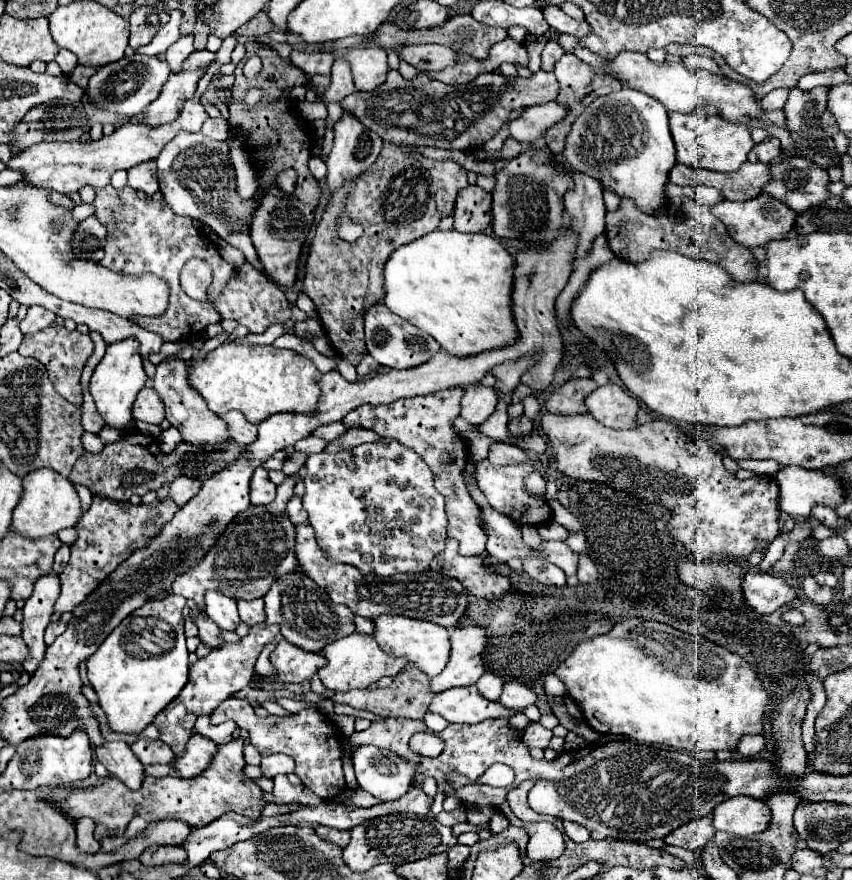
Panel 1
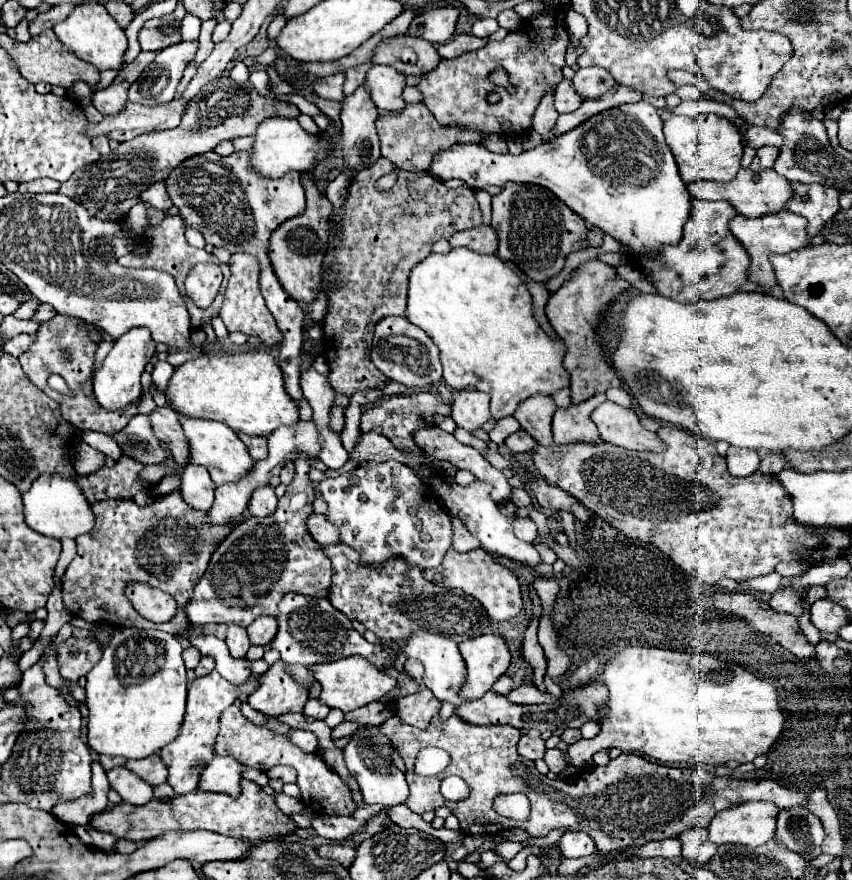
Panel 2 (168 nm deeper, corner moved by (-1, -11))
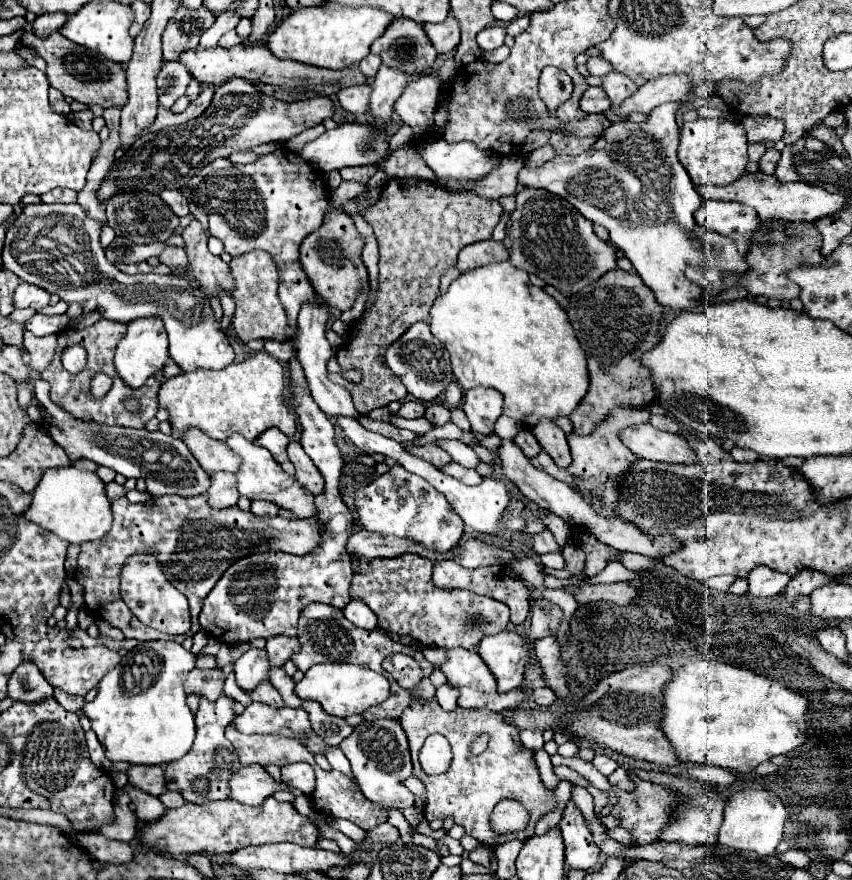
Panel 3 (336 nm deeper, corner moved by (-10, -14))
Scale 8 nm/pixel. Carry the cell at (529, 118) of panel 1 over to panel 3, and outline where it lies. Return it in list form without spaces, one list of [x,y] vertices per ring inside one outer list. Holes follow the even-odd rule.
[[[660,76],[656,80],[650,80],[642,84],[628,100],[622,104],[612,104],[604,116],[610,122],[626,120],[632,112],[642,112],[648,114],[652,108],[664,104],[664,102],[674,102],[674,100],[684,100],[692,92],[692,84],[686,76]]]

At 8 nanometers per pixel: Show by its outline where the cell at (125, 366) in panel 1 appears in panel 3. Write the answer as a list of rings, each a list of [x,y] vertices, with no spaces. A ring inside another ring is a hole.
[[[140,318],[128,324],[128,332],[126,336],[120,340],[116,354],[114,354],[114,368],[118,372],[118,376],[132,388],[138,390],[144,386],[144,382],[156,372],[160,370],[166,362],[168,362],[168,338],[166,338],[166,330],[160,318]]]

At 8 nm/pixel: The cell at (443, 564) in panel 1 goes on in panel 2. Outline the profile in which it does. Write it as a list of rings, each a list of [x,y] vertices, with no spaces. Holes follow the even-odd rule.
[[[453,547],[447,551],[443,563],[435,569],[427,569],[423,571],[425,577],[429,577],[435,585],[441,585],[441,587],[455,587],[455,589],[463,589],[467,595],[475,597],[487,611],[487,615],[493,619],[493,621],[505,621],[505,619],[511,619],[515,617],[521,607],[523,607],[523,601],[521,601],[521,589],[519,589],[519,581],[517,577],[503,565],[499,565],[493,555],[489,555],[487,551],[483,549],[473,549],[473,551],[467,551],[467,553],[459,553],[455,551]]]

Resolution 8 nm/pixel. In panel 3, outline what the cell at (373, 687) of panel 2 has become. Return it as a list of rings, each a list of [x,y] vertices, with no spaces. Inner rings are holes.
[[[316,664],[304,674],[294,690],[300,698],[318,700],[328,714],[346,718],[350,714],[362,714],[370,706],[384,702],[390,696],[390,682],[386,676],[354,664]]]

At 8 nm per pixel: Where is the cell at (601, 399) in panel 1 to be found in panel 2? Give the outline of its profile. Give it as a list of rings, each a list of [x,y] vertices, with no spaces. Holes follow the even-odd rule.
[[[605,401],[593,411],[591,417],[603,441],[611,445],[619,445],[633,451],[665,451],[665,443],[661,443],[657,433],[647,431],[639,423],[639,417],[633,409],[625,409],[611,401]]]

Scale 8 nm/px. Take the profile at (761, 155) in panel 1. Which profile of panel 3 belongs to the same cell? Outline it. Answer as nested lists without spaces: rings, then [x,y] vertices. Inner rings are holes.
[[[768,148],[768,150],[764,152],[764,156],[760,158],[760,162],[758,162],[758,164],[760,164],[760,170],[762,170],[764,174],[774,174],[778,160],[780,160],[780,152],[778,152],[776,148]]]

